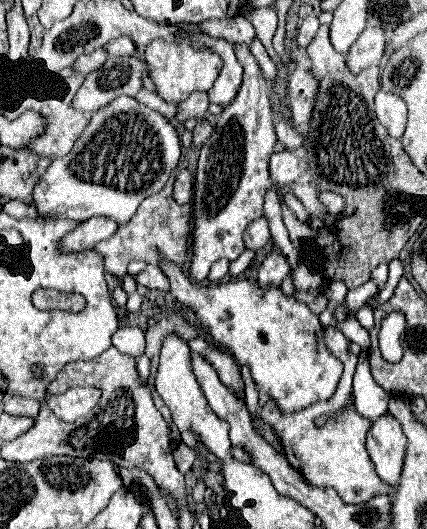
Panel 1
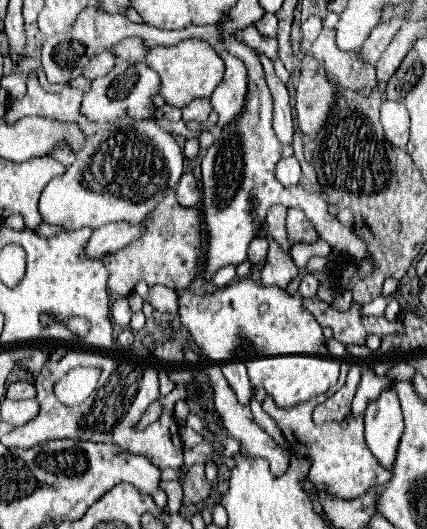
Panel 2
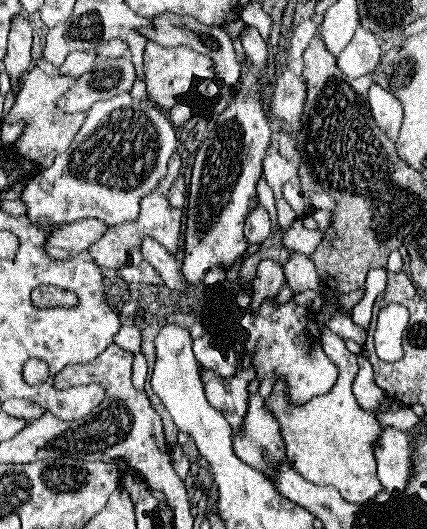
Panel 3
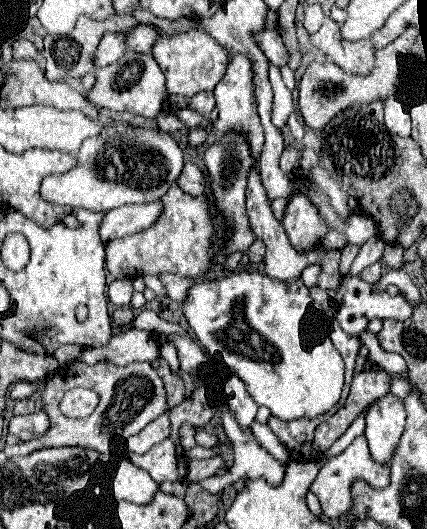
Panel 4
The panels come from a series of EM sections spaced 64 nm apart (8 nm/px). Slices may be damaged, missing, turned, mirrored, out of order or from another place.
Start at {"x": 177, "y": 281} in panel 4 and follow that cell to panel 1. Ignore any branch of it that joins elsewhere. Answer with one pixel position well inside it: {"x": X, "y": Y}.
{"x": 151, "y": 278}

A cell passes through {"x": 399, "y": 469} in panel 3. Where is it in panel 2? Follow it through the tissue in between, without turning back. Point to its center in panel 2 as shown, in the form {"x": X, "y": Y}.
{"x": 383, "y": 421}

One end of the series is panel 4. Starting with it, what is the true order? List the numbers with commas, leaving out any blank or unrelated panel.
4, 2, 1, 3

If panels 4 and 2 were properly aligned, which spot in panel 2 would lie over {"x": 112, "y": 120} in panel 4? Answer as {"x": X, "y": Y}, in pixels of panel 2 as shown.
{"x": 113, "y": 129}

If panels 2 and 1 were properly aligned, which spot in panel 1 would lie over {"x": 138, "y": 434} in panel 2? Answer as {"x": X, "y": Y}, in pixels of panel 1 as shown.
{"x": 139, "y": 451}

